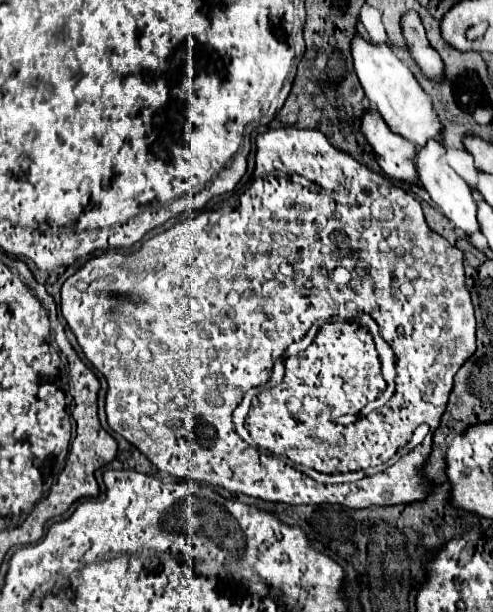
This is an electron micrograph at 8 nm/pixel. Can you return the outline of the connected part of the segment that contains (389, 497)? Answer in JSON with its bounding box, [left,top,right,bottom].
[61,127,477,509]

